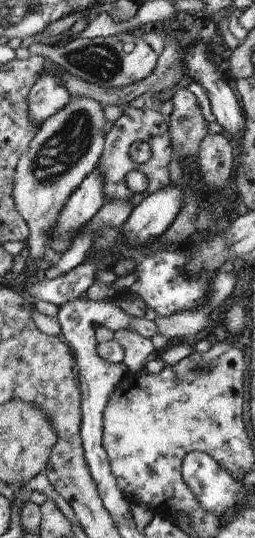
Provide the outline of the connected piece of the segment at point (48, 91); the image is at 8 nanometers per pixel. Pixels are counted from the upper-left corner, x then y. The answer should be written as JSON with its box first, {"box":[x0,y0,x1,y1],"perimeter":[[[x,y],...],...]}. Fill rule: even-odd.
{"box":[29,71,71,129],"perimeter":[[[43,71],[37,83],[30,89],[29,97],[30,117],[37,129],[40,129],[43,121],[49,119],[50,115],[59,113],[59,109],[63,109],[71,98],[59,75]]]}

